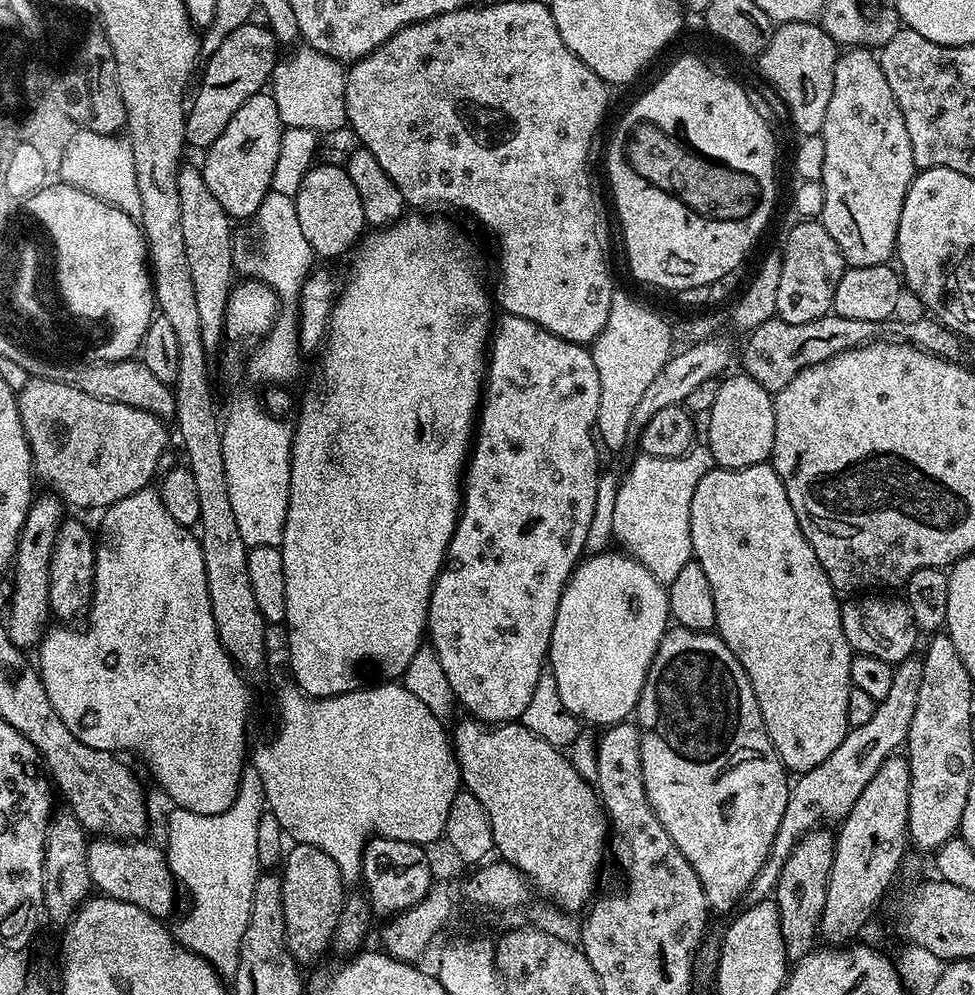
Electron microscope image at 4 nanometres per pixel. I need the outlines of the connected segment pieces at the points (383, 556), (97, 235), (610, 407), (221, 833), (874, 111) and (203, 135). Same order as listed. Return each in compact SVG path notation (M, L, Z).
M405 214L405 215L403 215L403 216L401 216L401 217L400 217L400 219L399 219L399 220L397 220L397 221L396 221L396 223L394 223L394 224L390 224L390 225L387 225L387 226L385 226L385 227L383 227L383 228L381 228L381 229L379 229L379 230L372 230L372 231L369 231L369 232L368 232L368 233L367 233L367 235L365 235L365 236L364 236L364 237L363 237L363 239L361 239L361 240L360 240L360 241L359 241L359 244L358 244L358 247L357 247L357 248L356 248L356 249L355 249L355 252L354 252L354 255L353 255L353 256L352 256L352 257L351 257L351 259L352 259L352 258L353 258L353 260L352 260L352 280L348 280L348 281L346 281L346 282L345 282L345 284L344 284L344 281L343 281L343 284L342 284L342 287L341 287L341 288L340 288L340 289L339 289L339 292L338 292L338 295L337 295L337 297L336 297L336 302L335 302L335 304L333 304L333 306L332 306L332 315L331 315L331 316L329 316L329 317L328 317L328 330L327 330L327 333L326 333L326 339L325 339L325 340L324 340L324 341L323 341L323 344L322 344L322 347L321 347L321 348L320 348L320 349L319 349L319 352L318 352L318 357L319 357L319 356L320 356L320 365L318 365L318 366L317 366L317 368L316 368L316 373L314 373L314 374L313 374L313 376L312 376L312 389L310 389L310 390L309 390L309 392L308 392L308 393L306 393L306 394L305 394L305 396L304 396L304 401L302 401L302 402L301 402L301 404L300 404L300 401L299 401L299 404L298 404L298 414L299 414L299 410L300 410L300 417L298 417L298 418L297 418L297 420L296 420L296 424L295 424L295 423L294 423L294 431L293 431L293 434L292 434L292 477L291 477L291 478L290 478L290 502L289 502L289 503L288 503L288 513L287 513L287 514L286 514L286 526L285 526L285 527L284 527L284 533L283 533L283 534L282 534L282 542L281 542L281 543L280 543L280 547L279 547L279 550L280 550L280 553L281 553L281 554L282 554L282 566L283 566L283 567L284 567L284 569L285 569L285 570L286 570L286 618L285 618L285 619L284 619L284 624L285 624L285 625L286 625L286 629L287 629L287 628L288 628L288 664L289 664L289 666L290 666L290 667L292 667L292 676L293 676L293 677L292 677L292 676L291 676L291 679L292 679L292 680L293 680L293 681L294 681L294 683L295 683L295 685L296 685L296 687L297 687L297 688L299 688L299 689L300 689L300 691L302 691L302 692L305 692L305 693L306 693L306 695L307 695L307 696L315 696L315 697L317 697L317 698L319 698L319 697L322 697L322 696L337 696L337 695L338 695L338 694L346 694L346 693L347 693L347 692L354 692L354 691L356 691L356 689L357 689L357 688L363 688L363 687L365 687L365 686L368 686L368 685L371 685L371 684L372 684L372 683L373 683L373 682L392 682L392 681L395 681L395 680L396 680L396 679L397 679L397 678L400 678L400 677L403 677L403 675L404 675L404 671L405 671L405 670L406 670L406 666L410 666L410 658L414 658L414 654L415 654L415 653L416 653L416 651L418 651L418 650L419 650L419 649L420 649L420 648L421 648L421 646L422 646L422 641L423 641L423 640L424 640L424 639L425 639L425 636L426 636L426 629L427 629L427 627L428 627L428 603L429 603L429 602L430 602L430 598L431 598L431 597L432 597L432 591L433 591L433 590L434 590L434 586L435 586L435 585L436 585L436 578L437 578L437 576L439 576L439 575L440 575L440 570L441 570L441 568L443 568L443 566L444 566L444 562L445 562L445 559L446 559L446 557L447 557L447 555L448 555L448 544L449 544L449 542L451 542L451 541L452 541L452 535L453 535L453 534L454 534L454 530L455 530L455 529L456 529L456 522L457 522L457 520L459 520L459 519L460 519L460 505L461 505L461 503L462 503L462 473L463 473L463 472L464 472L464 471L465 471L465 468L466 468L466 465L467 465L467 463L468 463L468 458L469 458L469 455L470 455L470 449L471 449L471 447L472 447L472 445L473 445L473 443L474 443L474 429L475 429L475 427L476 427L476 421L477 421L477 419L478 419L478 413L479 413L479 410L480 410L480 406L481 406L481 403L482 403L482 389L483 389L483 386L484 386L484 382L485 382L485 379L486 379L486 353L487 353L487 352L488 352L488 351L489 351L489 348L490 348L490 337L491 337L491 335L492 335L492 333L493 333L493 331L494 331L494 316L493 316L493 320L492 320L492 304L493 304L493 308L494 308L494 300L493 300L493 297L492 297L492 296L491 296L491 295L490 295L490 292L489 292L489 289L488 289L488 292L487 292L487 290L486 290L486 289L484 289L484 284L483 284L483 282L482 282L482 281L480 281L480 276L479 276L479 274L478 274L478 273L476 273L476 268L475 268L475 266L474 266L474 265L472 265L472 260L471 260L471 258L470 258L470 257L468 257L468 256L467 256L467 254L466 254L466 253L464 253L464 252L463 252L463 250L462 250L462 249L460 249L460 248L459 248L459 244L460 244L460 236L459 236L459 234L458 234L458 233L456 233L456 232L455 232L455 230L454 230L454 229L452 229L452 228L451 228L451 226L450 226L450 225L448 225L448 224L447 224L447 222L446 222L446 221L444 221L444 220L431 220L431 218L430 218L430 217L428 217L428 216L431 216L431 215L428 215L428 214Z
M63 182L49 183L39 192L35 192L32 196L31 208L35 209L36 215L48 224L53 236L56 236L61 253L60 280L64 280L64 295L68 296L72 308L89 316L107 315L107 321L114 328L111 344L103 348L100 360L129 359L139 349L154 315L148 245L139 223L105 200L100 200L96 196L91 196L89 192Z
M616 290L612 293L610 310L606 314L606 326L602 326L592 341L590 351L594 367L598 369L598 440L610 451L620 452L630 437L630 418L634 416L634 406L638 406L643 392L657 377L658 370L662 370L674 354L672 330L669 321L664 321L658 313L651 312L634 297Z
M245 767L240 776L238 794L234 802L222 814L194 814L185 808L173 807L168 816L168 844L166 859L173 880L181 889L188 888L192 905L188 913L177 922L174 935L180 945L197 952L203 960L210 962L221 977L231 978L238 970L238 954L242 946L242 934L250 922L250 906L254 898L254 882L262 875L258 862L258 822L266 810L262 777L254 767Z
M849 47L837 59L834 94L830 94L830 106L826 106L822 135L826 158L823 159L819 182L826 190L826 206L822 206L822 214L818 218L820 223L830 238L834 238L838 250L844 255L845 265L857 268L889 263L896 251L902 206L906 202L906 194L912 191L912 178L918 169L914 162L914 150L910 150L910 134L906 134L902 110L894 98L894 90L890 90L890 82L886 82L882 74L875 51L865 47Z
M249 22L238 26L233 33L227 34L225 40L214 55L206 60L199 73L200 85L196 88L196 97L191 97L190 107L186 112L185 141L199 150L207 150L226 130L226 122L238 114L243 104L252 96L265 91L271 81L272 72L278 63L278 45L276 36L263 23Z

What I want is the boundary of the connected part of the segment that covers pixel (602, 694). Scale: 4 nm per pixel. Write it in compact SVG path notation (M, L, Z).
M607 550L589 555L587 558L581 559L580 563L576 565L572 576L568 579L567 586L564 588L562 598L558 602L558 614L554 618L554 630L548 647L547 663L550 665L554 682L558 686L558 698L562 698L562 706L570 714L574 714L577 720L581 722L589 720L592 724L600 724L599 726L625 723L635 713L642 694L642 686L646 682L646 674L650 670L654 654L662 642L664 633L670 627L668 594L665 585L661 584L658 578L654 578L654 574L650 574L650 570L646 570L646 566L642 566L642 562L638 562L623 550L615 551Z

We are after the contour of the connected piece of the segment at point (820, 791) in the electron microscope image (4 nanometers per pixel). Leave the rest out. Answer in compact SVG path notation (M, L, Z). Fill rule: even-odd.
M909 658L894 667L894 682L886 694L886 698L878 701L874 710L874 718L863 726L849 728L846 738L826 758L826 762L818 762L809 772L799 773L788 789L786 814L782 814L782 826L778 826L778 834L774 834L772 849L767 862L758 870L750 889L753 901L771 897L776 891L778 876L786 858L796 849L797 844L821 826L836 826L845 820L858 802L858 794L866 788L866 783L874 778L874 774L882 766L882 762L897 751L896 748L908 739L908 731L918 705L918 690L921 689L923 662L920 658Z

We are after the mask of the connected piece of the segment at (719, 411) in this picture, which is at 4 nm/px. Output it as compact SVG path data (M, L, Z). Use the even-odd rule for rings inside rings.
M728 374L720 380L718 398L706 414L708 440L706 447L712 452L712 459L721 468L749 468L765 463L771 457L774 446L774 399L754 378Z

